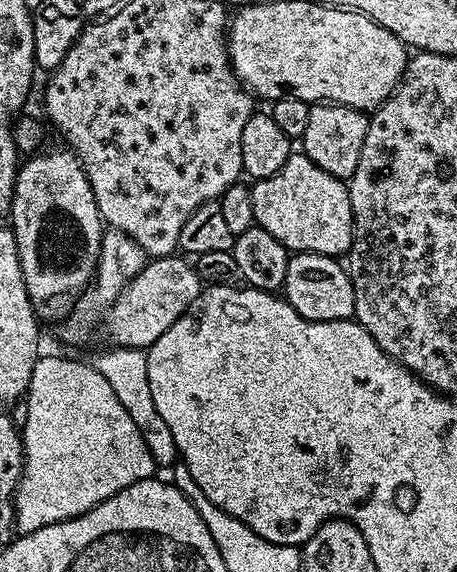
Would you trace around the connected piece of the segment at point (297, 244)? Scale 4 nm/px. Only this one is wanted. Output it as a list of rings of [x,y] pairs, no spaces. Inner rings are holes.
[[[303,151],[291,157],[274,175],[259,178],[251,186],[254,222],[293,254],[317,253],[343,258],[352,245],[352,208],[347,184],[322,171]]]

